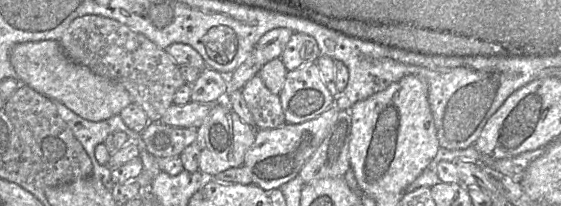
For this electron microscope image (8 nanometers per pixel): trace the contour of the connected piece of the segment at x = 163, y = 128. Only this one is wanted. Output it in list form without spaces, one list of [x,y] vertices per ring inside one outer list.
[[[149,122],[141,132],[145,149],[155,158],[180,156],[182,151],[196,141],[197,128],[179,128],[165,125],[161,122]]]

